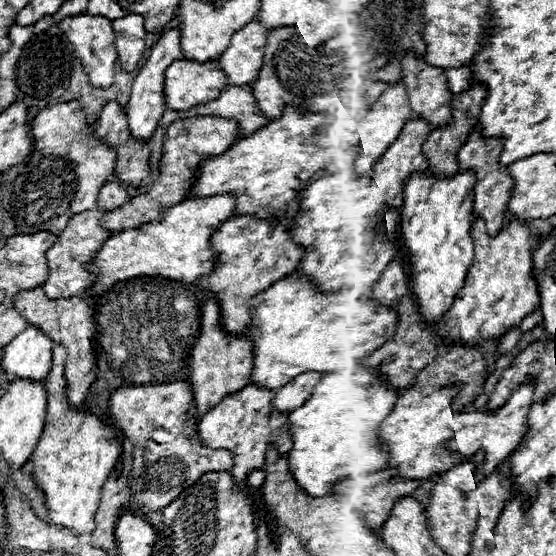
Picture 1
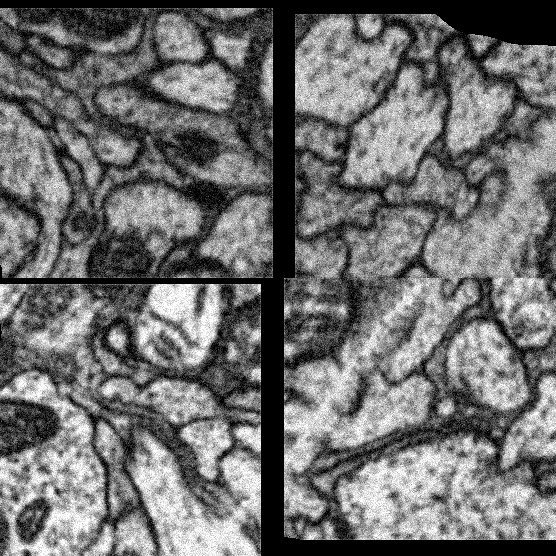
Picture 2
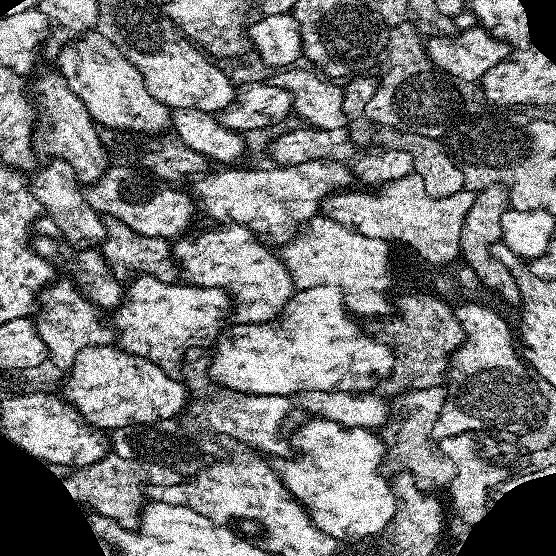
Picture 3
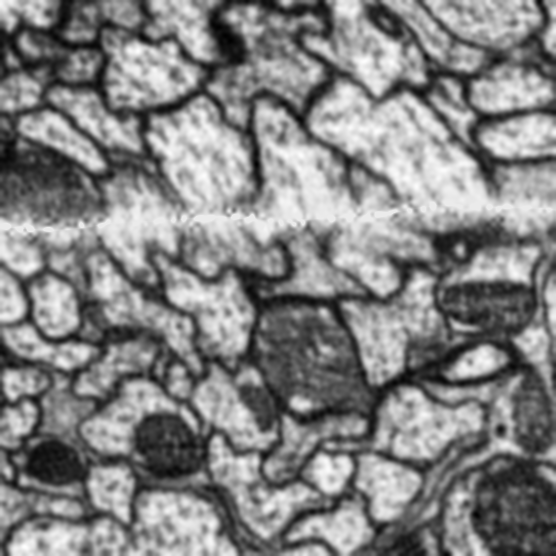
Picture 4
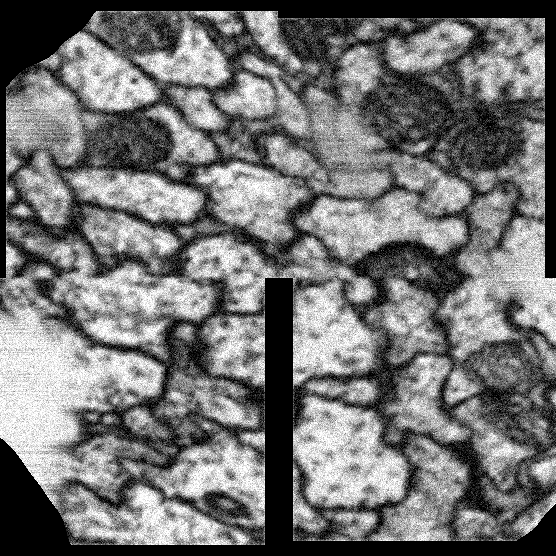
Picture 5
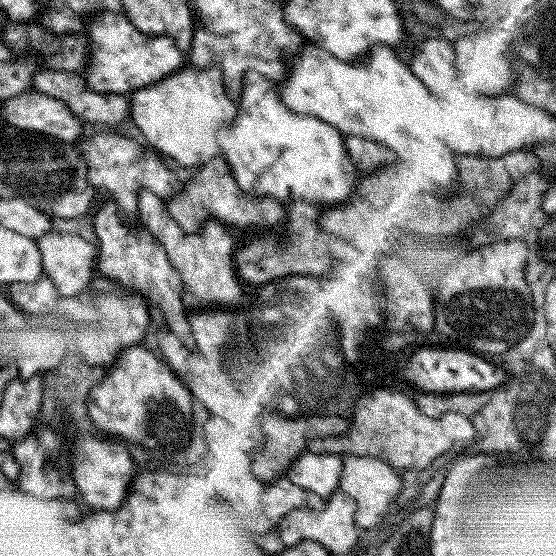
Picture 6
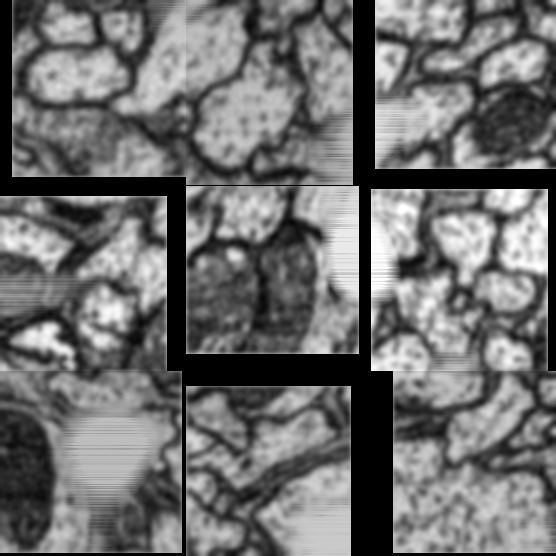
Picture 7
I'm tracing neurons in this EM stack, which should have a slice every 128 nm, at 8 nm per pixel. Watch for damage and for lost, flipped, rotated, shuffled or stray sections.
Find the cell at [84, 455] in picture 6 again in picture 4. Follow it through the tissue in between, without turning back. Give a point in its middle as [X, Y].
[111, 488]

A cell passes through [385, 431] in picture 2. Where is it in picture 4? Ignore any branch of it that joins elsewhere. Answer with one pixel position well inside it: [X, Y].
[267, 517]

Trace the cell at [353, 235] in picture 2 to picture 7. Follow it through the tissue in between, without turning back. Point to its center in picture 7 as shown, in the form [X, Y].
[257, 203]

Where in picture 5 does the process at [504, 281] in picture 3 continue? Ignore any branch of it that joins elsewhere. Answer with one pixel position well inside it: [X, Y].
[490, 214]

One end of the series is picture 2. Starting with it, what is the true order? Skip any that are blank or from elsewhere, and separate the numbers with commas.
2, 7, 6, 4, 1, 5, 3

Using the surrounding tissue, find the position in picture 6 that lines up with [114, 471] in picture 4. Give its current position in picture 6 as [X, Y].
[123, 469]

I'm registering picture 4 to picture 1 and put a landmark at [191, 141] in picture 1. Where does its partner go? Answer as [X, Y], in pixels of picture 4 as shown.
[124, 318]

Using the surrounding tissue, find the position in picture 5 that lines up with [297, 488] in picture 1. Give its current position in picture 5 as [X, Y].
[390, 480]

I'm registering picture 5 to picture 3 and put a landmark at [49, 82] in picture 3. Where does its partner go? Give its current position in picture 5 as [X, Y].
[60, 99]

